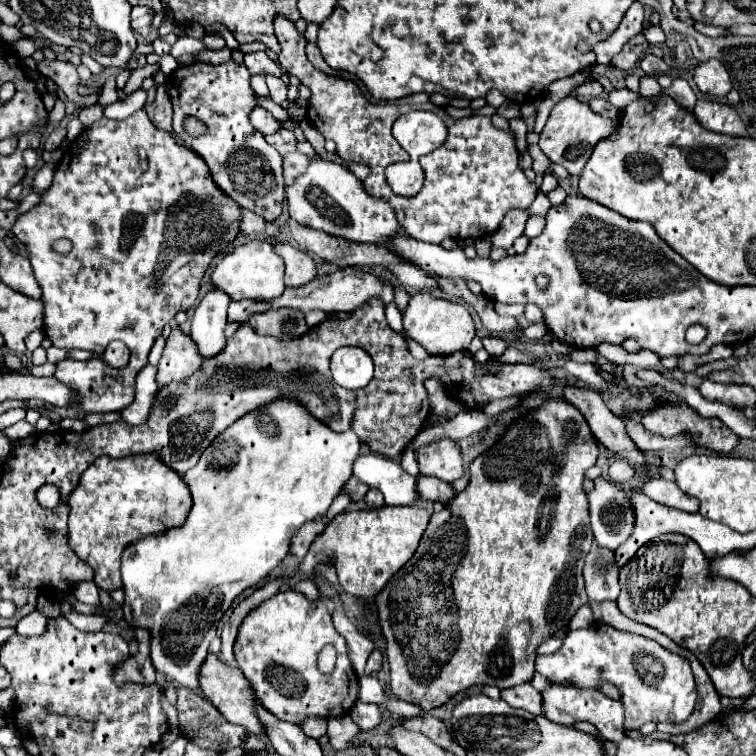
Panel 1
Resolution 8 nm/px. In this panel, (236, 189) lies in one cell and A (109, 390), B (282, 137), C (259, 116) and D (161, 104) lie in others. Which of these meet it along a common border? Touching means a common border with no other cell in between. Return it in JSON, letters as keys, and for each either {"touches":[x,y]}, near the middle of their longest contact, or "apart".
{"A":{"touches":[212,177]},"B":{"touches":[273,146]},"C":{"touches":[251,122]},"D":{"touches":[171,116]}}

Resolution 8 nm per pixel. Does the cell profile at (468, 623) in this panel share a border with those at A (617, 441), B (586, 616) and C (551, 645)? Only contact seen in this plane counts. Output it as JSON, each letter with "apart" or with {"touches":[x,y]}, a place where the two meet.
{"A":{"touches":[583,417]},"B":{"touches":[575,613]},"C":{"touches":[540,644]}}

